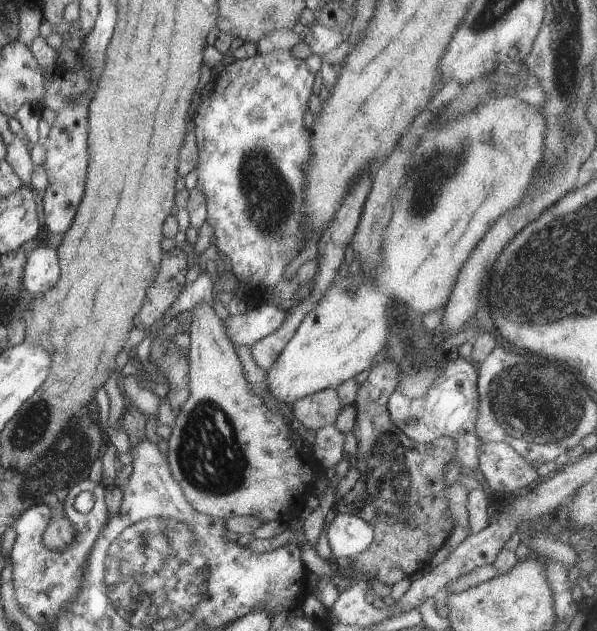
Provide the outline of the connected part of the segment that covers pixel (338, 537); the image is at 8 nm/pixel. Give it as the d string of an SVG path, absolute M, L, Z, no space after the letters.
M332 513L327 527L327 541L335 558L357 556L373 540L373 529L369 523L352 514Z

